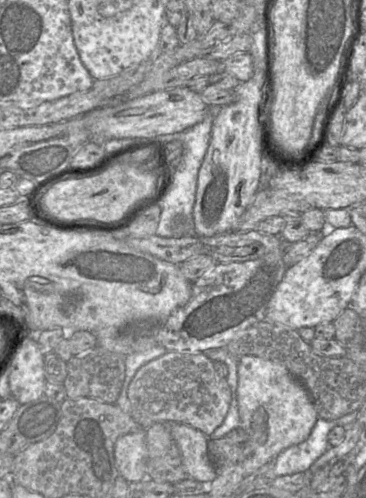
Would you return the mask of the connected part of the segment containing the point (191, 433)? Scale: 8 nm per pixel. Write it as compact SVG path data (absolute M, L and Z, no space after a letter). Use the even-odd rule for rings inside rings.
M165 422L181 453L187 476L199 482L211 482L217 475L208 454L208 437L201 431L179 422Z

